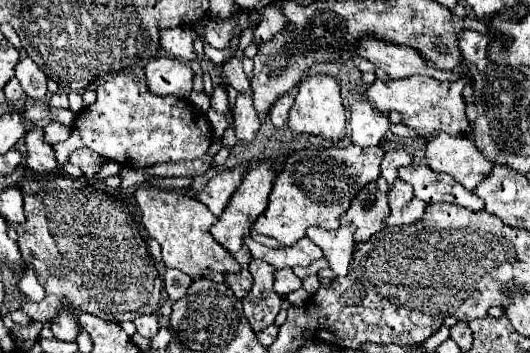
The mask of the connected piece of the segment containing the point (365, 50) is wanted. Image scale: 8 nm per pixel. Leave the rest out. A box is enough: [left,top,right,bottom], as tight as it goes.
[357,41,469,81]

